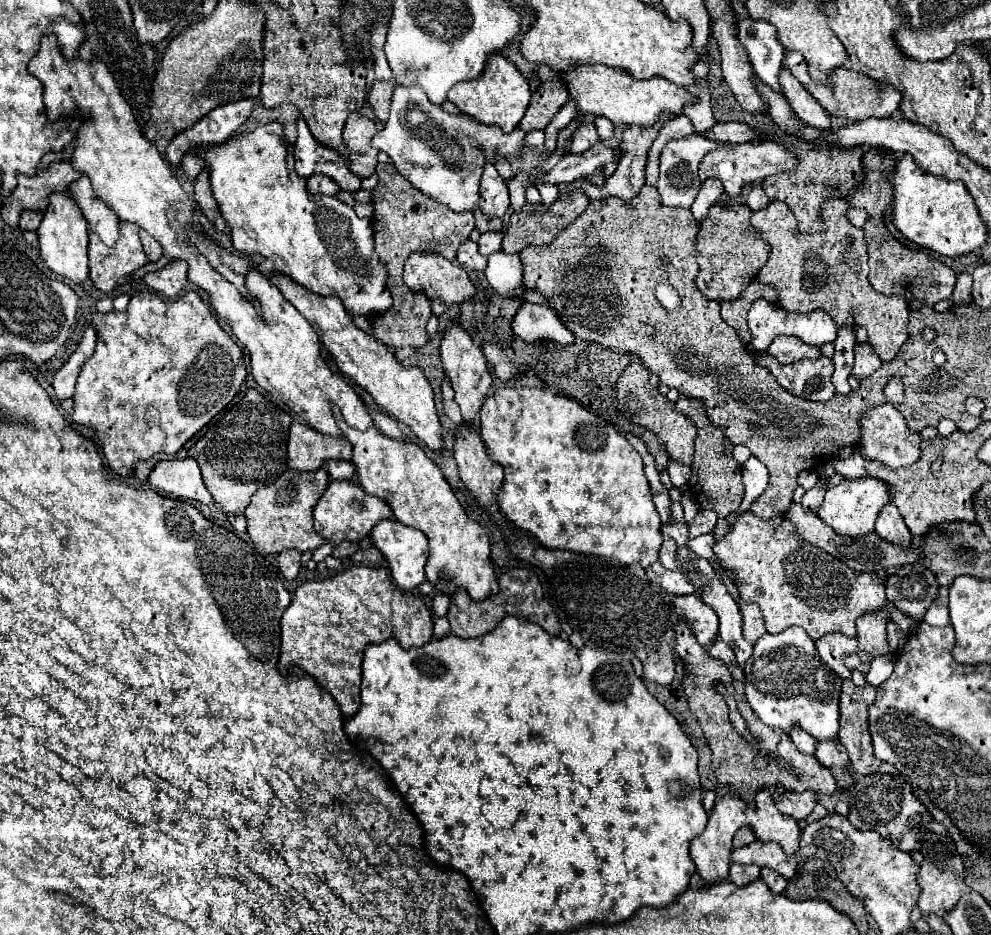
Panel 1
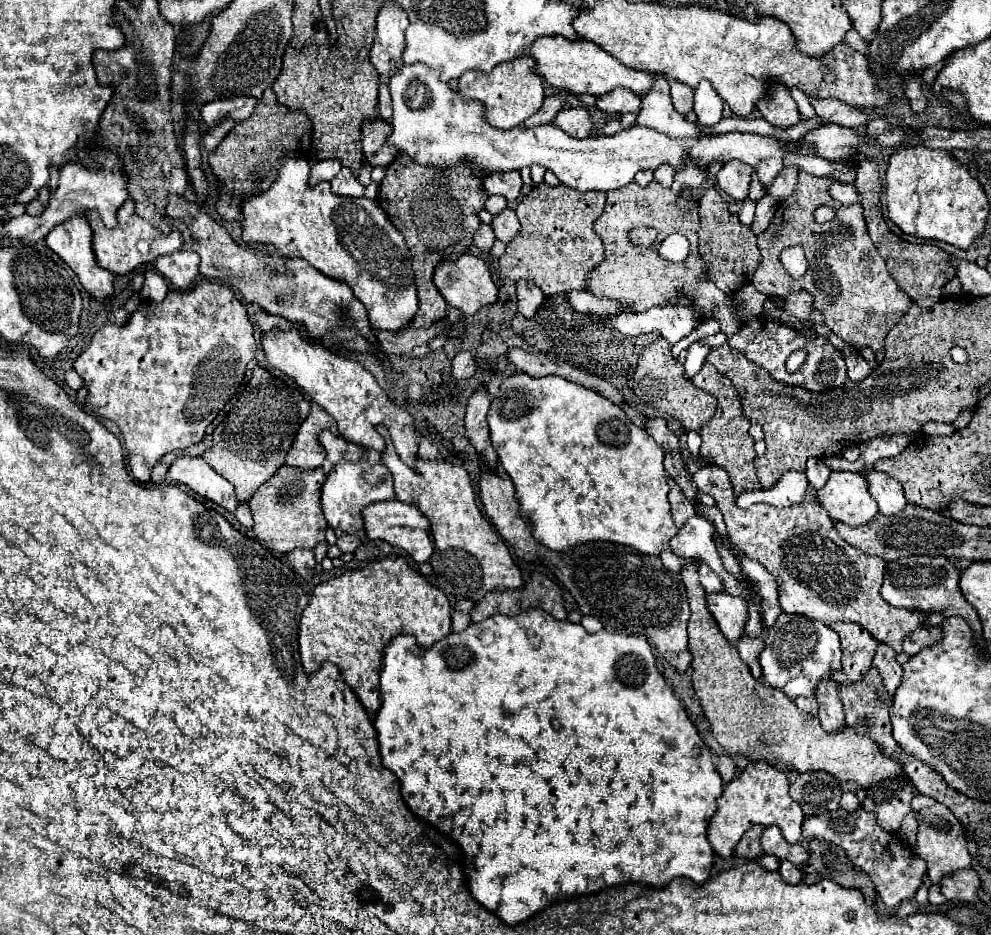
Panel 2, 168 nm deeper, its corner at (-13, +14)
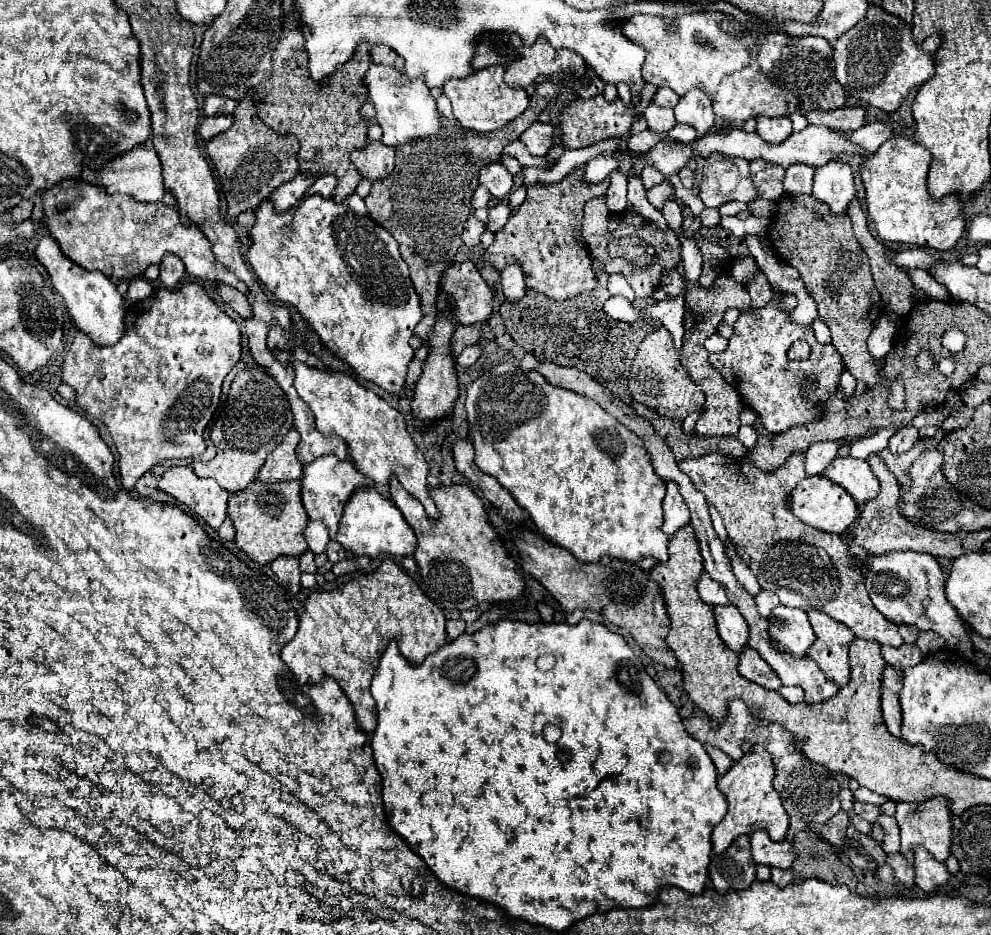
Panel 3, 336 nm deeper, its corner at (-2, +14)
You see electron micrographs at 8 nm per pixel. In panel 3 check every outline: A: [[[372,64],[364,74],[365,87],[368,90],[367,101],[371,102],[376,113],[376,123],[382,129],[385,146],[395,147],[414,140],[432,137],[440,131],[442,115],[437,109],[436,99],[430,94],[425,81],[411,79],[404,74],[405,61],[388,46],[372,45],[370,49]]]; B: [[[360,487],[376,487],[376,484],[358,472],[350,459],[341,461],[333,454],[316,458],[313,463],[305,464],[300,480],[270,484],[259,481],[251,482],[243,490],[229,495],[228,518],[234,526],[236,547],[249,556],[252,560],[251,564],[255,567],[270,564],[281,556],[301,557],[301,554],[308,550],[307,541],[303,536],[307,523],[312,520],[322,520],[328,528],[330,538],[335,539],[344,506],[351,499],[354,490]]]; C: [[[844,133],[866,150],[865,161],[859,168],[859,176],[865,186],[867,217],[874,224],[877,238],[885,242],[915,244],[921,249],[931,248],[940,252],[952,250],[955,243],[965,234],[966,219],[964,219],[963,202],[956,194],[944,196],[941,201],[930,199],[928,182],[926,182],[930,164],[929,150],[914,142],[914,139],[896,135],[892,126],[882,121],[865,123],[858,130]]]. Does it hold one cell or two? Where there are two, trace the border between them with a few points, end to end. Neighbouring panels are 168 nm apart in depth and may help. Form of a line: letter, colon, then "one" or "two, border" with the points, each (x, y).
A: two, border (372, 63), (390, 65), (403, 73)
B: two, border (300, 480), (301, 505), (310, 520)
C: two, border (895, 136), (883, 142), (871, 154), (866, 156)

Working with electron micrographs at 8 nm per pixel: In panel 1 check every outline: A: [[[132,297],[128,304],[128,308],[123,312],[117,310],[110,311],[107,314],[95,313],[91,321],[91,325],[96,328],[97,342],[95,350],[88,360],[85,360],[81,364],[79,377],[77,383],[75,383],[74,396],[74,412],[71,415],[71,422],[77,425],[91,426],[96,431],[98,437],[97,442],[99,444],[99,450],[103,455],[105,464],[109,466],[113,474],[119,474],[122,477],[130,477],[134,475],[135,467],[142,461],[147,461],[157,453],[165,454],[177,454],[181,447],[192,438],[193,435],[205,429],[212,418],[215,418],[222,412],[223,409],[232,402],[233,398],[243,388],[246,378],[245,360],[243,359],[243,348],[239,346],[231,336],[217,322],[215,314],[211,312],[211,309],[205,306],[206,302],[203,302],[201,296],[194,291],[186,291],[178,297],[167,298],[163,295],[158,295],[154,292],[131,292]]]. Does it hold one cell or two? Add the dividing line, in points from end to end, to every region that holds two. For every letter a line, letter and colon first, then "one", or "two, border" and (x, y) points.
A: one

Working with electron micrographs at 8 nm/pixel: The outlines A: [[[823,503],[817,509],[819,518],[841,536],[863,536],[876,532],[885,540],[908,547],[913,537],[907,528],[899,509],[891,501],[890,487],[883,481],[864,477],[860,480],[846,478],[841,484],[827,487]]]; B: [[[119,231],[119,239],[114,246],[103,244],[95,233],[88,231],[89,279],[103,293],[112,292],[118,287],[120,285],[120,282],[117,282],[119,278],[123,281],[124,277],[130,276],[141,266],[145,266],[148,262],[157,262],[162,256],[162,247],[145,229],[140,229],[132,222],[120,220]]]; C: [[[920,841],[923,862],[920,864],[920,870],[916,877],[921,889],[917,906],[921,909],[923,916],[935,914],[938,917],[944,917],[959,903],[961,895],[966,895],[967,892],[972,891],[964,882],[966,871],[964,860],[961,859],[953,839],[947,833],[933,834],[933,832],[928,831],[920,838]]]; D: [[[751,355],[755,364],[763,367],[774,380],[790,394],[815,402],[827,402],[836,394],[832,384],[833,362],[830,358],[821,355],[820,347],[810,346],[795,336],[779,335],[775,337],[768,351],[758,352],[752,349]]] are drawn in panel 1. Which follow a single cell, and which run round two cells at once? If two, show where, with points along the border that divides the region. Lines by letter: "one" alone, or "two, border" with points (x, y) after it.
A: two, border (890, 500), (878, 513), (873, 527), (874, 531)
B: two, border (139, 228), (139, 241), (148, 261)
C: one
D: two, border (767, 353), (770, 353), (783, 364), (790, 363), (796, 359), (821, 356)

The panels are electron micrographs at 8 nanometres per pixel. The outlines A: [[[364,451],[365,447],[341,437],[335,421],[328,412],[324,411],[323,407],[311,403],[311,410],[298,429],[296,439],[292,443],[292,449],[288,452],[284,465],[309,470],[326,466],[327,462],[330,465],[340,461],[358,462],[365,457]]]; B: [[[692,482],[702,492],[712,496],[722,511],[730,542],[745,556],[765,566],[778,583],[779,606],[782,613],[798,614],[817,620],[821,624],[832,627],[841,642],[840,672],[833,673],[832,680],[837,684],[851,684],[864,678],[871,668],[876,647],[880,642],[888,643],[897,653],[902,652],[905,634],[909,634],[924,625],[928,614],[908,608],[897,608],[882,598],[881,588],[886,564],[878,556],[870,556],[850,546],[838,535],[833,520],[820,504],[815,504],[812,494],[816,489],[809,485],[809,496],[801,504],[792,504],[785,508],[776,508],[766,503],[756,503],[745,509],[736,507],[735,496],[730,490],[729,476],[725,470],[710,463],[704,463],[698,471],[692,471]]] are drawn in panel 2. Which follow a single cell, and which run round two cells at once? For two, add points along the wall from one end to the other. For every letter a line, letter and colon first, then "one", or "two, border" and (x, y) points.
A: two, border (340, 437), (329, 429), (325, 429), (318, 436), (319, 442), (325, 450), (327, 461)
B: two, border (830, 626), (837, 621), (859, 623), (878, 643)

